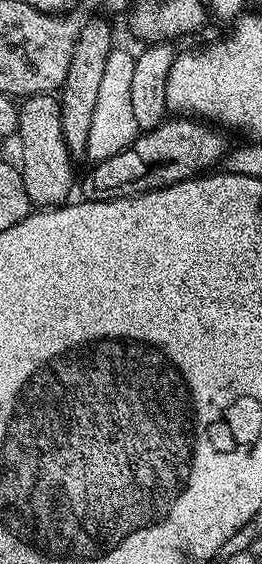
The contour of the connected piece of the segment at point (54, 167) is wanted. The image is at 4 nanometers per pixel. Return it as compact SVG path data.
M30 95L28 96L18 108L18 118L17 118L17 141L21 143L21 163L20 165L20 172L21 176L24 179L24 188L27 189L27 195L30 199L30 202L37 207L50 207L50 206L60 206L69 196L68 193L73 185L75 185L75 179L73 183L73 157L70 155L69 150L66 149L65 138L62 137L62 125L61 125L61 105L60 100L53 95Z

